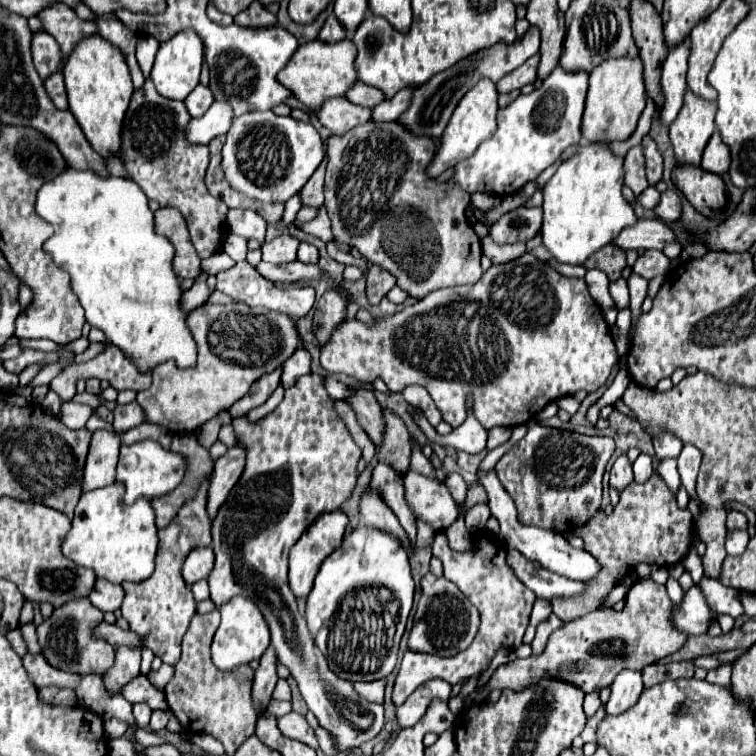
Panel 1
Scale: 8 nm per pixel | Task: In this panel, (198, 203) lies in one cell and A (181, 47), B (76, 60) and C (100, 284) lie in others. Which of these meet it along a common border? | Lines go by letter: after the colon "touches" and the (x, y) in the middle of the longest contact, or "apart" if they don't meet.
A: touches (163, 95)
B: touches (122, 121)
C: touches (139, 187)

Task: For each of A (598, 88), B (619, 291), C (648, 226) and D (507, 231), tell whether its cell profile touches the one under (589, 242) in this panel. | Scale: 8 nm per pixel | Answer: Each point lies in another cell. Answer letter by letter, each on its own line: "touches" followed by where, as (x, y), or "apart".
A: touches (594, 143)
B: apart
C: touches (623, 229)
D: touches (542, 220)

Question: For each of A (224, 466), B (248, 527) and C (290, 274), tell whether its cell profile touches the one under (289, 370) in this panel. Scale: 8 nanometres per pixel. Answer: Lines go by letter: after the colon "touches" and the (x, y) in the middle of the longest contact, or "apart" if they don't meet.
A: apart
B: touches (297, 379)
C: apart

